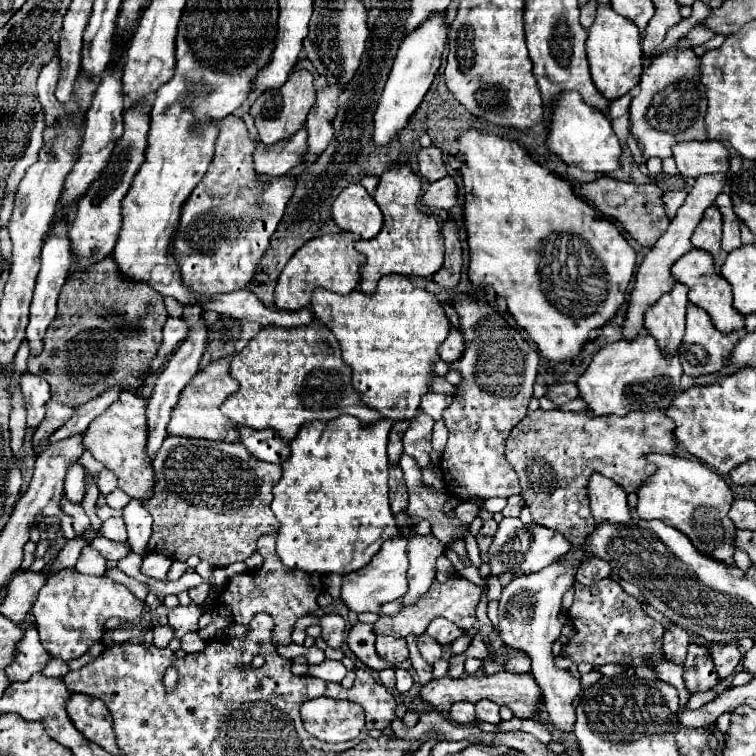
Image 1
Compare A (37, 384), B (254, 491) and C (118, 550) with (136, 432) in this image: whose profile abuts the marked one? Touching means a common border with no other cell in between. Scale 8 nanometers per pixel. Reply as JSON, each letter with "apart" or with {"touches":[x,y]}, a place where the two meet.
{"A":"apart","B":{"touches":[155,480]},"C":"apart"}

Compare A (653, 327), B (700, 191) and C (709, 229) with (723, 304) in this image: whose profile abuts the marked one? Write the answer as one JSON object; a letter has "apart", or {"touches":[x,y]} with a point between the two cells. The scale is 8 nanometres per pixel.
{"A":{"touches":[687,291]},"B":{"touches":[674,263]},"C":{"touches":[711,258]}}

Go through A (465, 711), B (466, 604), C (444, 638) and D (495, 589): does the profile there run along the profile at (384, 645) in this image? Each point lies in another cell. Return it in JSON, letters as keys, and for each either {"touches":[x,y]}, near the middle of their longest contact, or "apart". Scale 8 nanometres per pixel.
{"A":"apart","B":{"touches":[390,635]},"C":"apart","D":"apart"}

